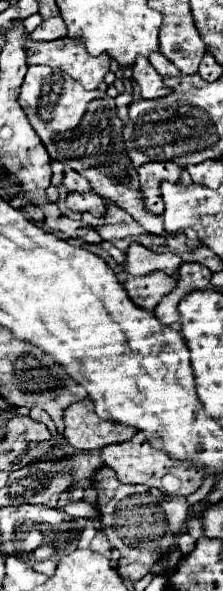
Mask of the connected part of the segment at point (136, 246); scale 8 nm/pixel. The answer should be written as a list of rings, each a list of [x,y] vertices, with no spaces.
[[[132,243],[128,253],[126,253],[126,263],[124,263],[124,269],[130,273],[130,275],[148,275],[148,273],[154,273],[154,271],[164,271],[168,275],[174,275],[180,265],[182,265],[182,259],[174,253],[154,253],[146,247],[142,247],[140,243]]]

